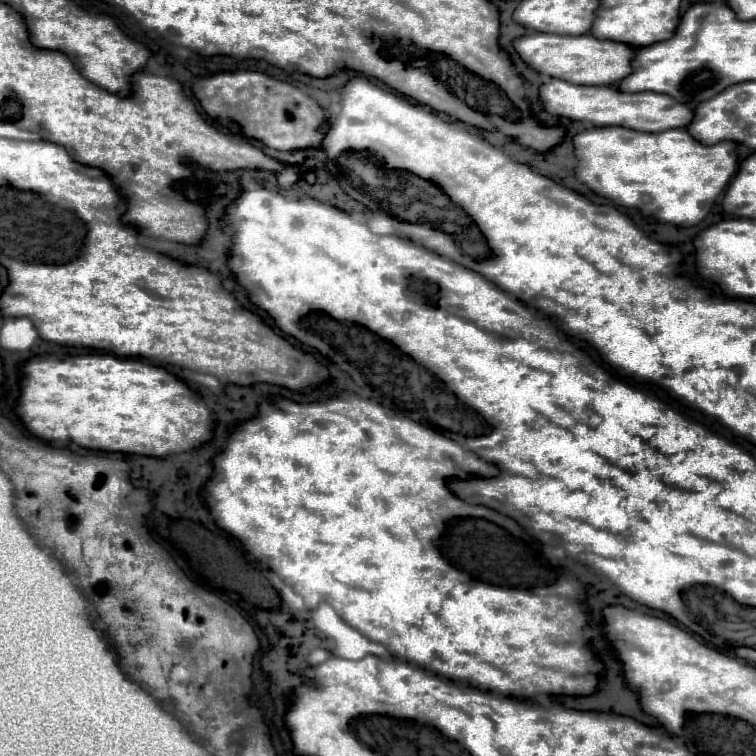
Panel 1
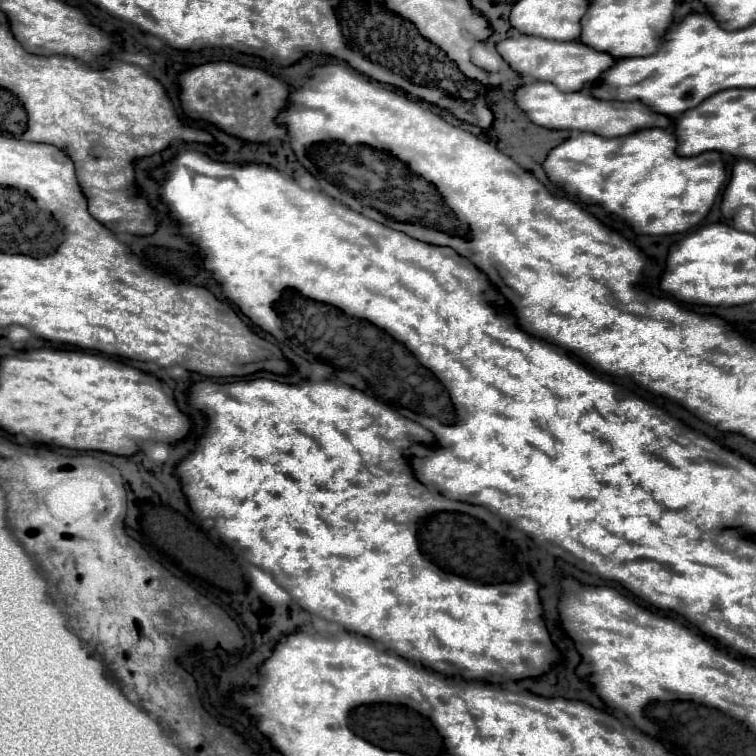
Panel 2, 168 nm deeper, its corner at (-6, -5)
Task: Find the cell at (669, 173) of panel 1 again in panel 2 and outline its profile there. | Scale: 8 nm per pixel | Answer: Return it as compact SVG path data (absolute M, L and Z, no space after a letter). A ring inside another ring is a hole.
M645 129L627 137L601 137L593 133L579 133L557 145L543 163L549 179L563 185L571 195L579 195L585 203L597 203L605 211L623 217L637 233L647 235L673 235L687 233L697 227L711 211L721 187L725 185L727 171L721 153L707 151L695 157L677 155L677 139L667 129Z

